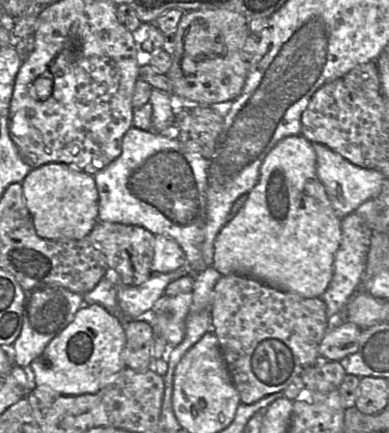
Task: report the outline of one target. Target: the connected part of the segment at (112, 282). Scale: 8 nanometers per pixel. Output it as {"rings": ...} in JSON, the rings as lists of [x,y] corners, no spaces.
{"rings":[[[114,271],[106,272],[106,275],[89,292],[83,295],[86,304],[100,304],[112,315],[114,315],[123,325],[129,320],[122,312],[117,299],[116,283],[120,281],[119,276]]]}

